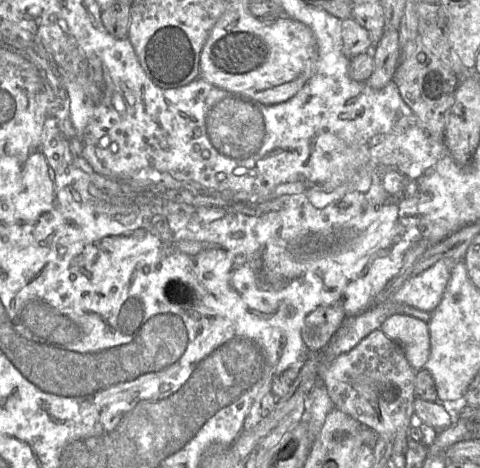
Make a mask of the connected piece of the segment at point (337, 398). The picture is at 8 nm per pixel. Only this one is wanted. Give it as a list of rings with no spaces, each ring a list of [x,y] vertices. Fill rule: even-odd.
[[[381,328],[372,331],[348,353],[340,354],[331,361],[321,361],[318,368],[318,378],[326,387],[336,408],[350,415],[360,424],[369,426],[392,442],[401,428],[410,426],[411,419],[415,415],[416,371],[409,364],[402,346],[389,338]]]

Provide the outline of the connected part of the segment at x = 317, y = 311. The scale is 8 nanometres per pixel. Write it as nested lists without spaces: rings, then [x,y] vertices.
[[[319,306],[310,312],[302,326],[301,336],[305,350],[316,353],[323,350],[331,341],[346,319],[339,306]]]

